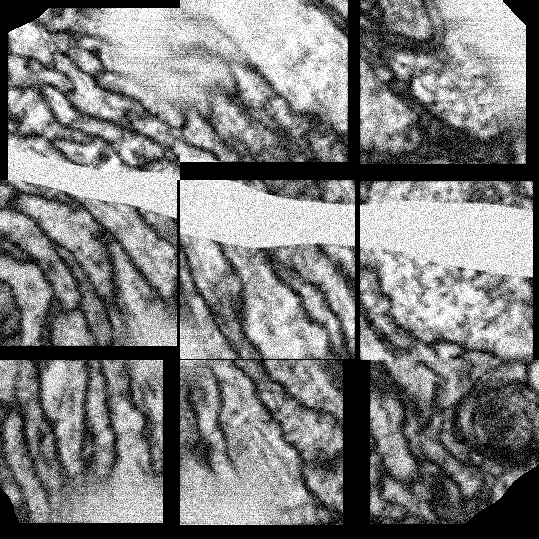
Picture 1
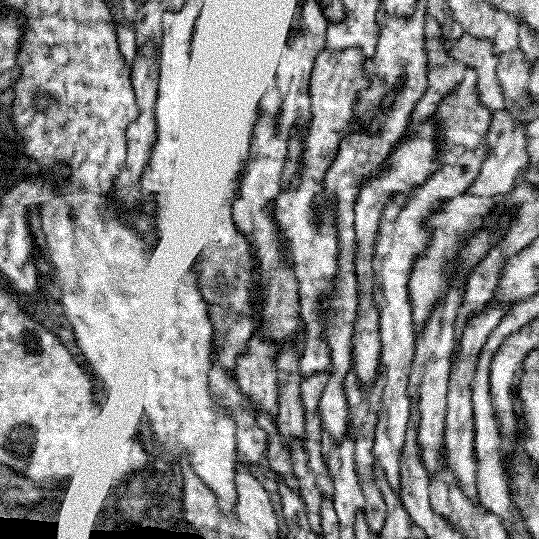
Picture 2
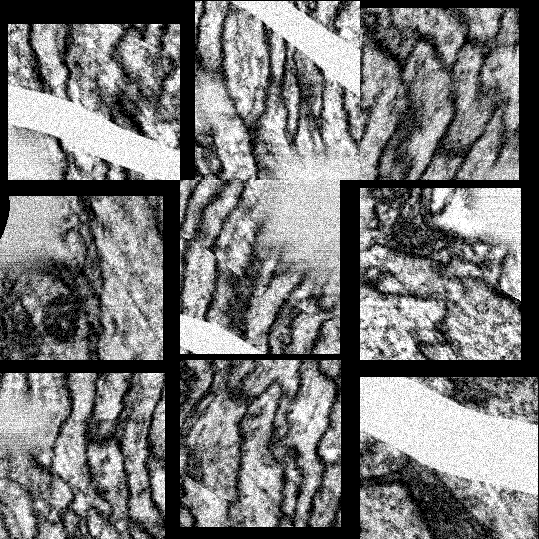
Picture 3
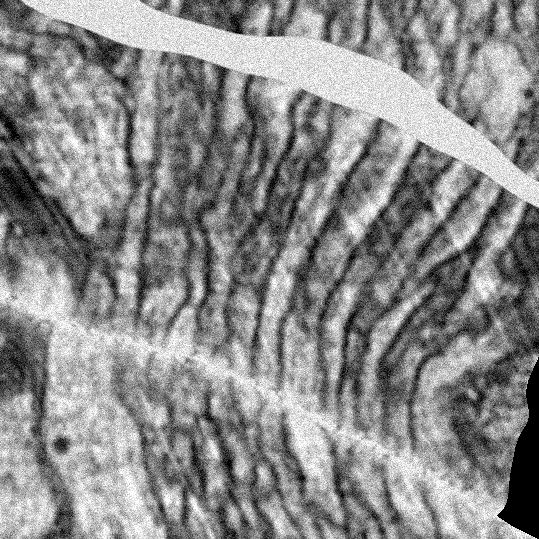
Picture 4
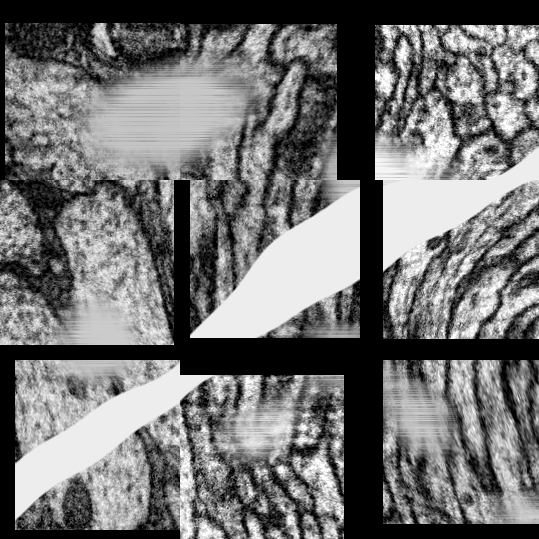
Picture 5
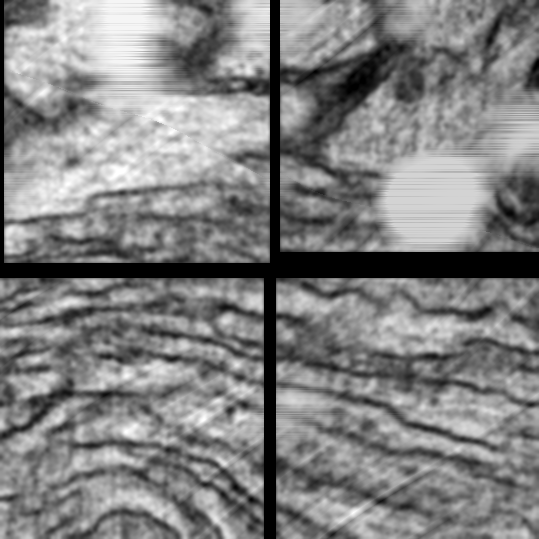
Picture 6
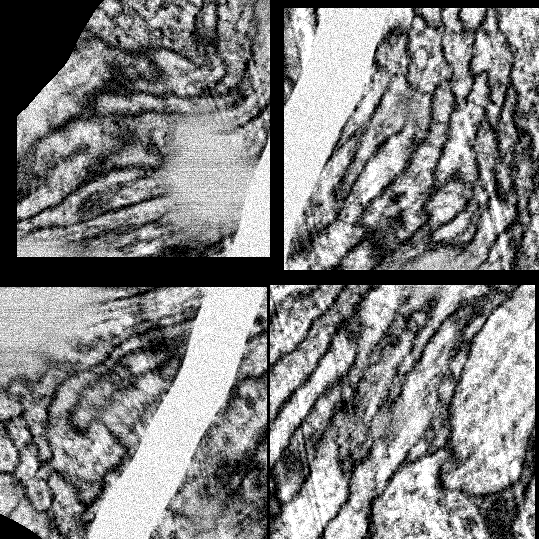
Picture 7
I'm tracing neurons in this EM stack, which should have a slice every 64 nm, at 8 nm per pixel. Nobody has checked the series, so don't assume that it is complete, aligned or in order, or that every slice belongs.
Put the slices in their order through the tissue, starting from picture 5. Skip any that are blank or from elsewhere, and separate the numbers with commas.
5, 7, 2, 1, 6, 3, 4

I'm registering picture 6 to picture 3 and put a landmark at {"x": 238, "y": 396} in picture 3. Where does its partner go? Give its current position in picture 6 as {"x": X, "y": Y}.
{"x": 532, "y": 310}

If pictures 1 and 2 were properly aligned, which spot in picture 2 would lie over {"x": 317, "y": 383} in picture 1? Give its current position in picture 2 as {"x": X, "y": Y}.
{"x": 290, "y": 123}

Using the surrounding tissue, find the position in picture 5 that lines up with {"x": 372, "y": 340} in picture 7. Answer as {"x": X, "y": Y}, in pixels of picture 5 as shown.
{"x": 259, "y": 242}

